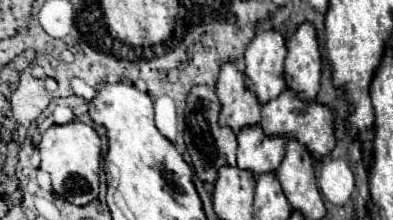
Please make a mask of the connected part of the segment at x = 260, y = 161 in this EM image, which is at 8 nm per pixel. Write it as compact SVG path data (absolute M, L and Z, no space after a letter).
M248 125L238 131L238 167L250 169L254 175L264 171L276 171L286 151L286 139L282 135L266 135L260 125Z

